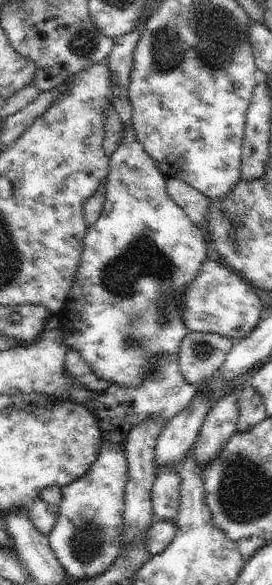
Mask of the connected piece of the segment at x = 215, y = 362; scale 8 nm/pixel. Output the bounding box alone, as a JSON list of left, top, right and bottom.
[177,332,235,386]

